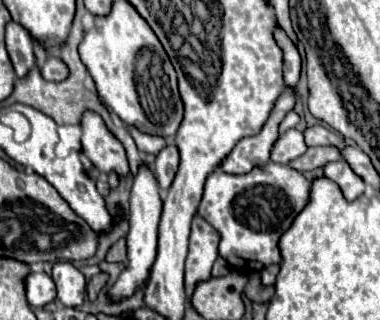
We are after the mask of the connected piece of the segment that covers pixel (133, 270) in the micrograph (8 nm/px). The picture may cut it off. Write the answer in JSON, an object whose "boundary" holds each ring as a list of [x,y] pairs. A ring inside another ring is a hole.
{"boundary":[[[146,164],[138,166],[138,174],[134,176],[134,184],[132,184],[132,194],[130,194],[130,230],[126,236],[126,244],[128,244],[128,266],[126,270],[120,274],[120,278],[116,280],[116,284],[110,288],[110,296],[114,300],[122,300],[126,296],[130,296],[136,288],[146,284],[150,266],[154,264],[156,258],[156,236],[158,236],[158,222],[160,222],[160,214],[162,214],[162,198],[160,198],[160,188],[158,188],[158,180],[152,174],[152,170]]]}

